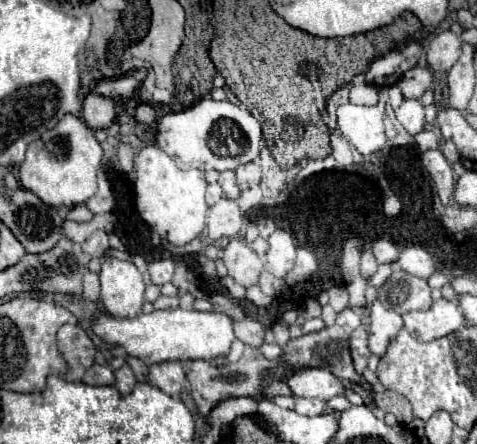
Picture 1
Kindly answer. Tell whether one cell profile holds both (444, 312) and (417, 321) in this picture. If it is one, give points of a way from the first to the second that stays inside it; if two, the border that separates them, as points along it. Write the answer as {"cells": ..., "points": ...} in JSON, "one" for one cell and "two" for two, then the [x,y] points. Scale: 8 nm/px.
{"cells":"one","points":[[423,329]]}

